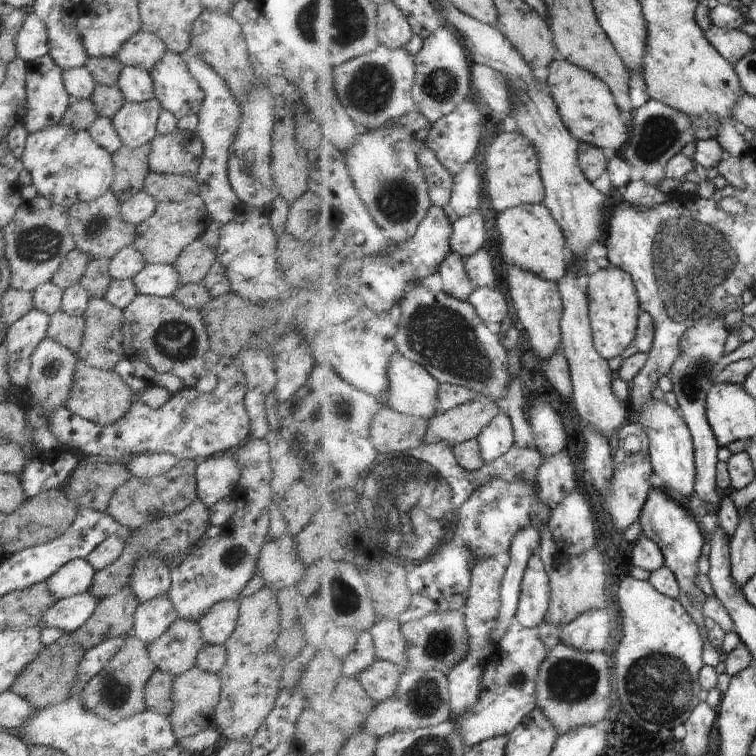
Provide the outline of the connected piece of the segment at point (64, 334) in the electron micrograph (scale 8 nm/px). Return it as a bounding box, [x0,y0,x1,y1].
[47,310,85,353]

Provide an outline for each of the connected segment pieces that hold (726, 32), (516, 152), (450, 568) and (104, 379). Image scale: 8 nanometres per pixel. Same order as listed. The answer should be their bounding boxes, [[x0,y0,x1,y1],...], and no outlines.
[[705,25,754,65],[487,132,547,213],[398,540,477,625],[65,358,171,426]]

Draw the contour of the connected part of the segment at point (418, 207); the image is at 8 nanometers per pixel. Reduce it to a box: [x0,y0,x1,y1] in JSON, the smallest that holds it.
[343,110,434,244]

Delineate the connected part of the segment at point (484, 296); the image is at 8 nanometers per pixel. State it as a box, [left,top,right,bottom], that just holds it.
[469,287,508,324]

